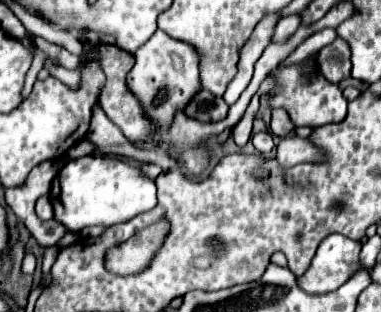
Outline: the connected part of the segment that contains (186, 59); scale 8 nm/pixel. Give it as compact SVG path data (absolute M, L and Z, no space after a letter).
M156 31L136 53L134 67L126 77L126 87L140 101L146 119L156 127L170 127L176 111L184 111L184 107L192 101L192 97L202 89L200 85L200 59L196 47L172 39L164 31Z

